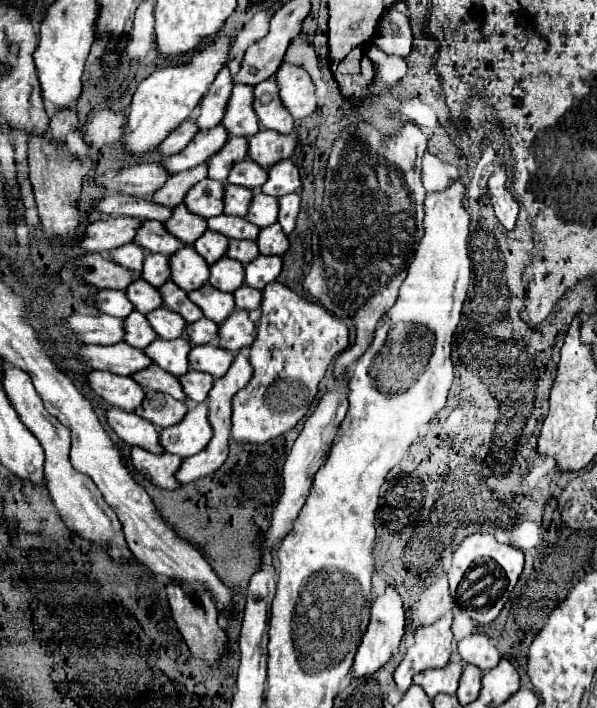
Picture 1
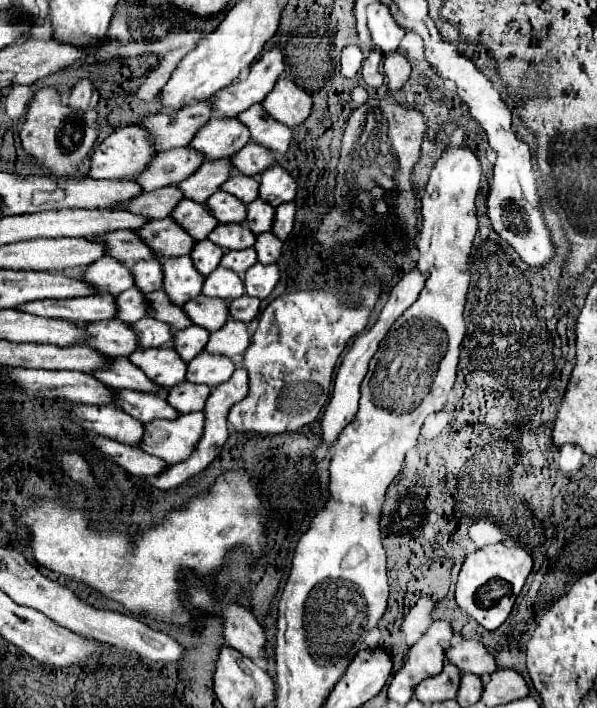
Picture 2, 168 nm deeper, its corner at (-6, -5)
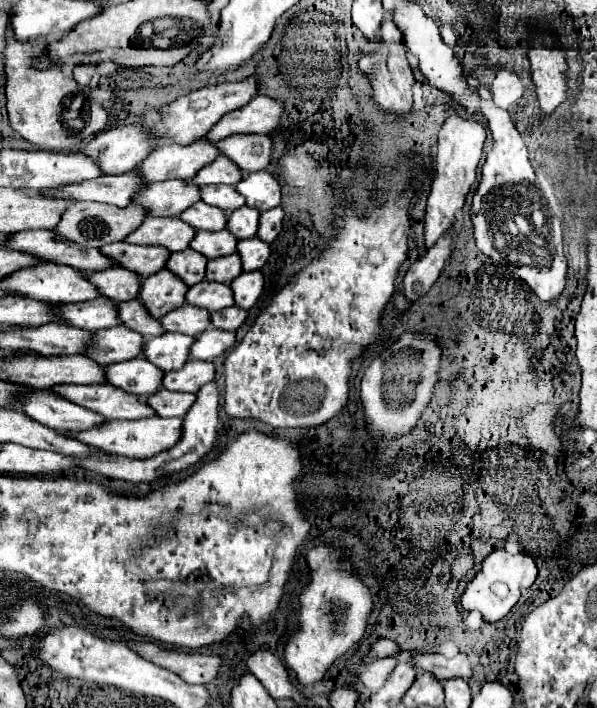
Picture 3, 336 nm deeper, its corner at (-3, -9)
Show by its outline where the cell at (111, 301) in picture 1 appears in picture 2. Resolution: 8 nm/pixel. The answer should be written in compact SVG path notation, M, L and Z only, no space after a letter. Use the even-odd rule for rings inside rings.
M91 294L69 300L35 300L21 304L17 310L69 322L95 322L115 318L115 298L103 298L103 294Z

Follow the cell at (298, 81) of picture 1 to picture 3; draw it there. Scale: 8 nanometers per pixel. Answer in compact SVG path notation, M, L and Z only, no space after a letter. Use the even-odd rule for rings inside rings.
M258 94L244 108L226 114L208 134L210 142L218 142L230 134L268 134L280 126L284 104L266 94Z

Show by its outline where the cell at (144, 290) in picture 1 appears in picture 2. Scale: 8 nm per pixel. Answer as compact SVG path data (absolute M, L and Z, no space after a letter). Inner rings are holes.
M135 288L121 292L115 298L115 304L117 304L115 318L119 318L125 324L133 324L147 314L147 306L143 306L143 294L139 294L139 290L135 290Z

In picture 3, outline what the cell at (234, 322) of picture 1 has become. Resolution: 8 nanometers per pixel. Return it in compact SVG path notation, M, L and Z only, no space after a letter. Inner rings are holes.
M208 328L204 330L196 342L190 348L190 356L196 360L214 360L218 356L222 356L224 352L228 352L236 342L236 334L234 332L226 332L226 330L216 330L216 328Z

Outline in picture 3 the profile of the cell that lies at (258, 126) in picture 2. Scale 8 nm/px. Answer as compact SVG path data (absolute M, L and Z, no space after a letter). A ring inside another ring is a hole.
M232 134L232 138L224 138L216 142L220 152L228 156L232 162L236 162L244 172L258 172L264 170L270 164L272 156L272 138L264 134Z

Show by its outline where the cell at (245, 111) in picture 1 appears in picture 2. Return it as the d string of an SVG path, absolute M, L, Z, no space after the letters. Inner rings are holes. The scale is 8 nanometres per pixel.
M209 118L209 122L197 130L187 148L201 152L209 160L221 160L235 154L235 150L241 150L247 142L247 130L243 130L243 124L237 118L231 118L231 122Z

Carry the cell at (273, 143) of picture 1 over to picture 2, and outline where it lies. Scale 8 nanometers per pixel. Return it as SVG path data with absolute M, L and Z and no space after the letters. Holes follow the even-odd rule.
M247 142L237 154L231 156L231 166L245 176L257 176L273 164L277 164L277 160L271 158L267 150L259 150L255 142Z

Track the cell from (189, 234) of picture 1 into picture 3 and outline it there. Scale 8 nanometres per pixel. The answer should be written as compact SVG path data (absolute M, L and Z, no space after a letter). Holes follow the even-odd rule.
M112 242L100 248L102 254L114 258L122 268L128 268L142 278L156 274L168 262L168 250L160 250L158 246L128 246L128 242Z

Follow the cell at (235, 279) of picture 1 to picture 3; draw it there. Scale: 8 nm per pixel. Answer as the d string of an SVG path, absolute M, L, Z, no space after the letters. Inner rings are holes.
M202 280L198 284L194 284L188 294L186 294L186 302L192 306L200 306L206 308L210 312L234 306L234 298L232 298L232 288L228 284L220 284L220 282L208 282Z

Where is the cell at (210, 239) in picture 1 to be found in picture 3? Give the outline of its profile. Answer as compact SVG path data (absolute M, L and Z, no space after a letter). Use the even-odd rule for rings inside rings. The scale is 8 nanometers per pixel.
M192 248L180 250L170 256L166 268L172 270L176 276L180 276L188 286L194 286L196 282L204 280L204 266L208 260L200 254L196 254Z

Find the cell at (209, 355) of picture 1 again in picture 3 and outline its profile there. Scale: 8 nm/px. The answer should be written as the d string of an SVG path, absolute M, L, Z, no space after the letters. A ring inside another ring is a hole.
M188 360L180 370L164 374L164 388L196 394L204 384L214 380L214 364L210 360Z

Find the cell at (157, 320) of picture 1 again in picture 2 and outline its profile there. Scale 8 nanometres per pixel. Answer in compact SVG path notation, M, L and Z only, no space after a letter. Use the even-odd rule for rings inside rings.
M141 318L131 324L131 330L137 336L139 348L159 348L169 344L173 338L171 328L163 326L163 322L155 322L155 318Z

